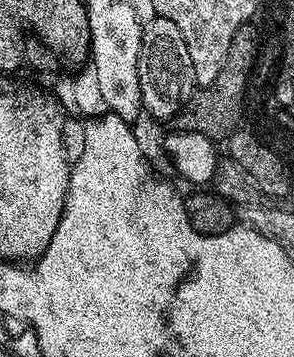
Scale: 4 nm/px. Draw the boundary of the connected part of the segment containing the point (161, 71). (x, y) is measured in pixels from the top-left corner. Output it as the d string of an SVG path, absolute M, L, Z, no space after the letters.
M157 16L144 27L142 50L138 54L138 86L142 90L143 111L156 120L171 121L194 95L197 87L190 50L182 38L182 30L166 18Z

